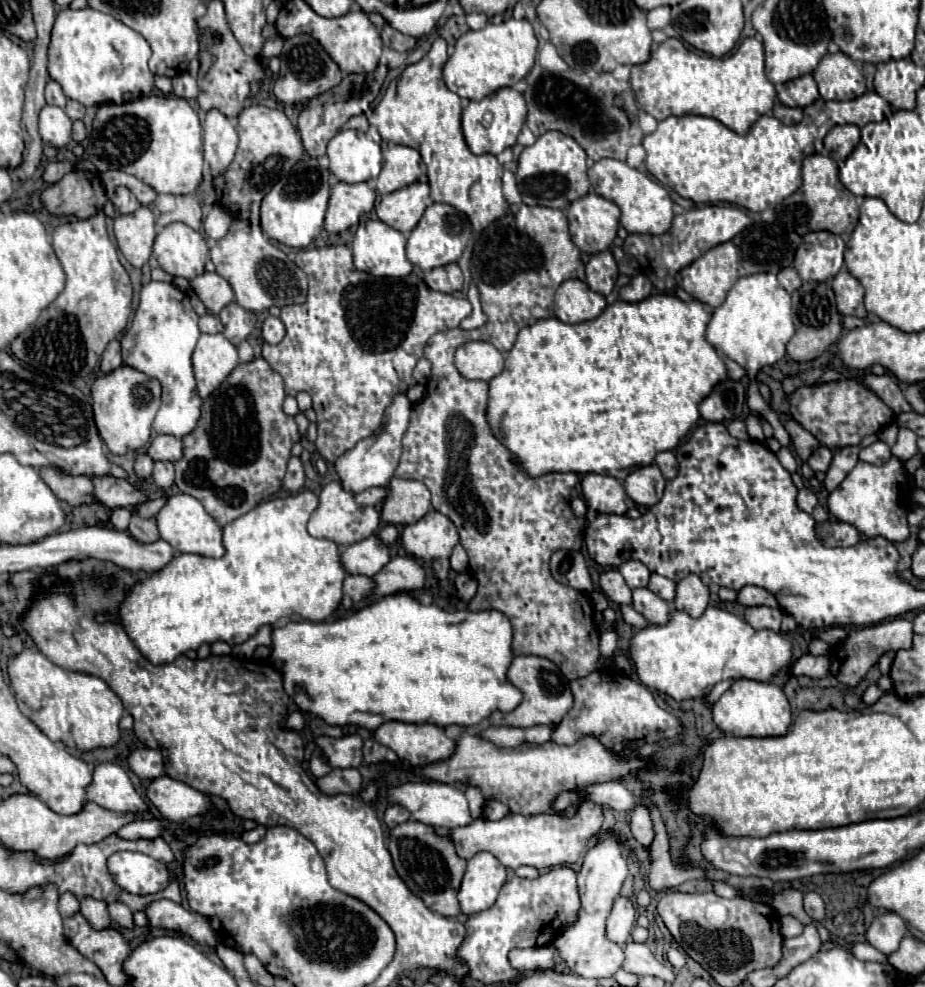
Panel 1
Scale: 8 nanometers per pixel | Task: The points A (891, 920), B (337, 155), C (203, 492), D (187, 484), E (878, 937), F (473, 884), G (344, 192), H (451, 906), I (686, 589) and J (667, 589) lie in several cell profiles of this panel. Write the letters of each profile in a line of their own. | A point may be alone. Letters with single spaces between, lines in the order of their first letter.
A E
B
C D
F
G
H
I
J

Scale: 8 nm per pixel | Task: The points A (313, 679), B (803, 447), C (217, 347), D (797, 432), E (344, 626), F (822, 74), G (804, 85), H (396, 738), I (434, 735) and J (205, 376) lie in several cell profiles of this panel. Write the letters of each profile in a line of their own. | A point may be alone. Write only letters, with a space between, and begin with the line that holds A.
A E
B D
C J
F
G
H I

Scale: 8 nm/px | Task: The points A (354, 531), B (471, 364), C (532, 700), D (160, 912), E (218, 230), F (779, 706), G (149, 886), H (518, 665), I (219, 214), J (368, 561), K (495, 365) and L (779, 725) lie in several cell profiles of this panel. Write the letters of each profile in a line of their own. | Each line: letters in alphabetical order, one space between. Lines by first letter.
A
B K
C H
D
E I
F L
G
J

